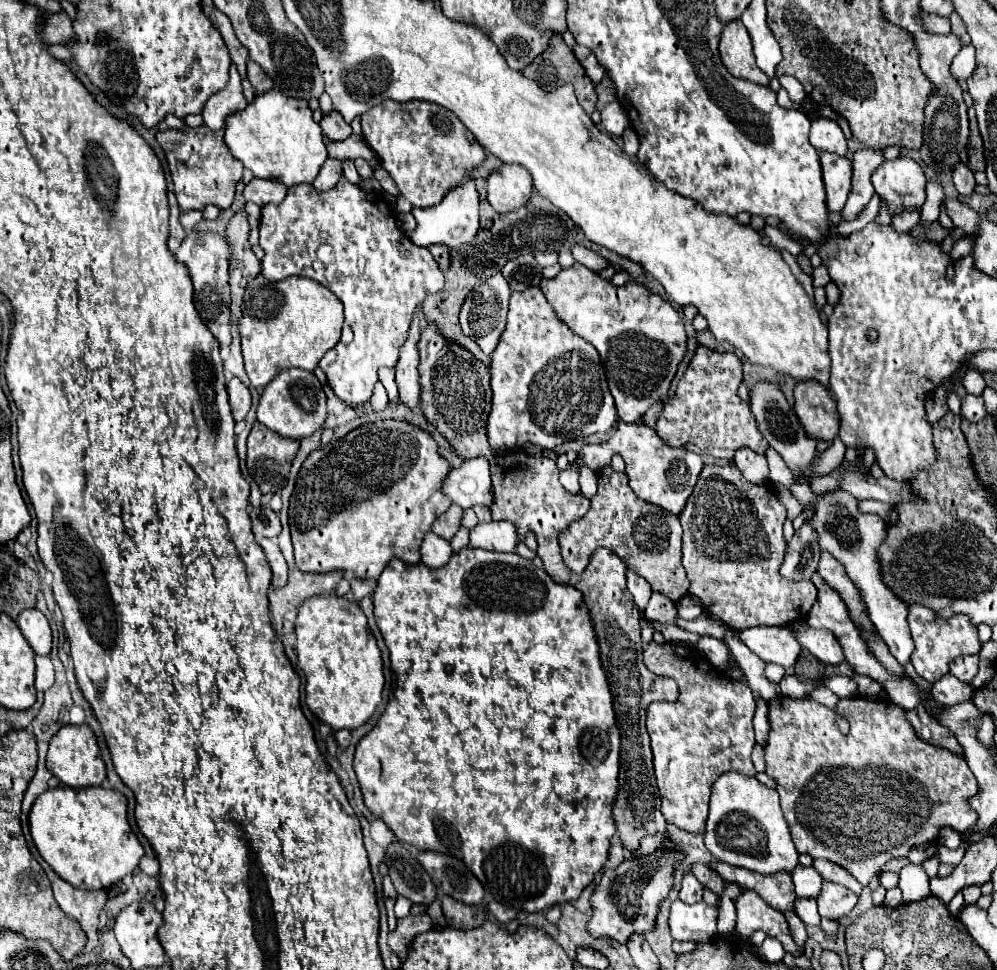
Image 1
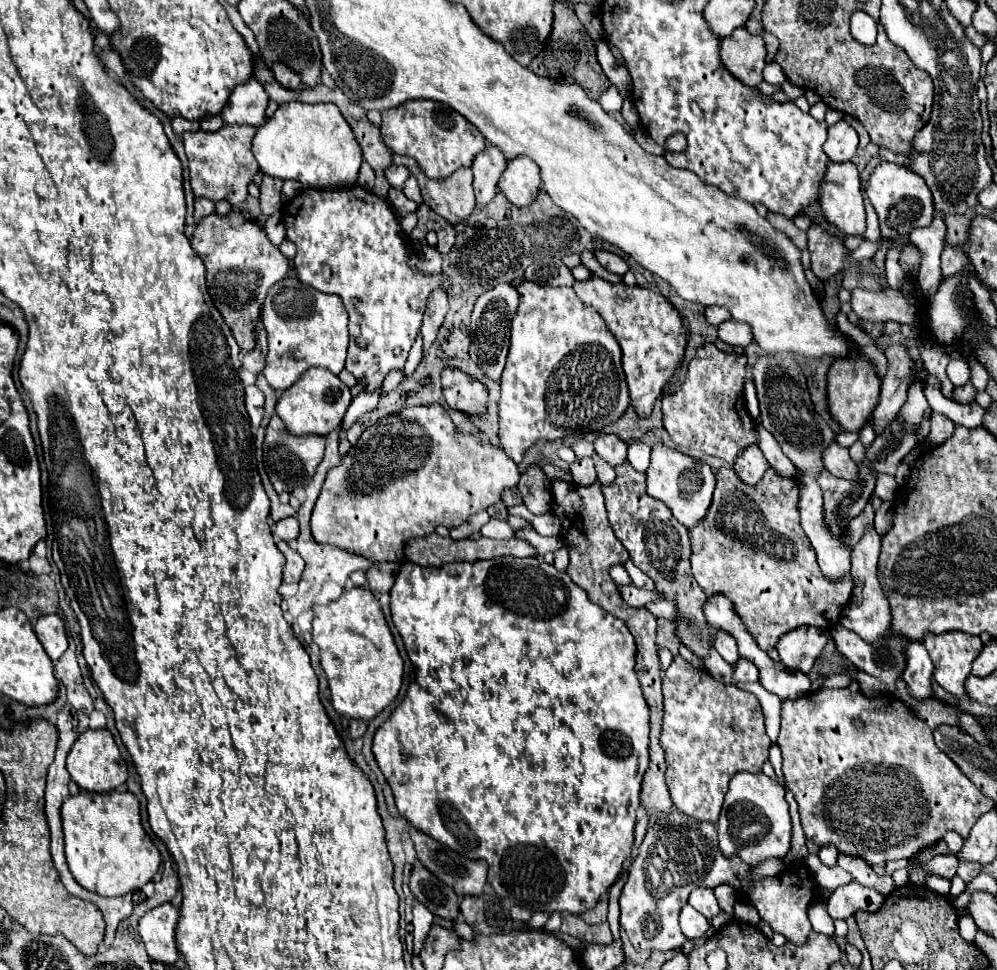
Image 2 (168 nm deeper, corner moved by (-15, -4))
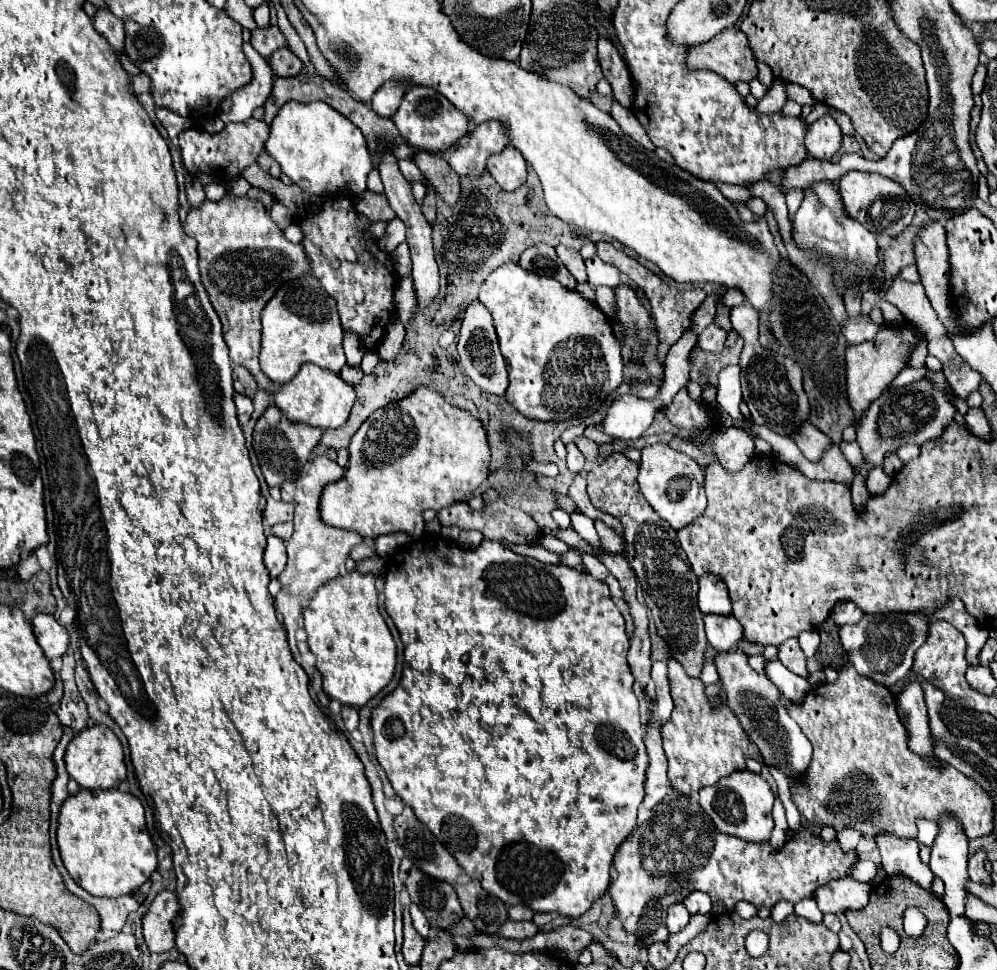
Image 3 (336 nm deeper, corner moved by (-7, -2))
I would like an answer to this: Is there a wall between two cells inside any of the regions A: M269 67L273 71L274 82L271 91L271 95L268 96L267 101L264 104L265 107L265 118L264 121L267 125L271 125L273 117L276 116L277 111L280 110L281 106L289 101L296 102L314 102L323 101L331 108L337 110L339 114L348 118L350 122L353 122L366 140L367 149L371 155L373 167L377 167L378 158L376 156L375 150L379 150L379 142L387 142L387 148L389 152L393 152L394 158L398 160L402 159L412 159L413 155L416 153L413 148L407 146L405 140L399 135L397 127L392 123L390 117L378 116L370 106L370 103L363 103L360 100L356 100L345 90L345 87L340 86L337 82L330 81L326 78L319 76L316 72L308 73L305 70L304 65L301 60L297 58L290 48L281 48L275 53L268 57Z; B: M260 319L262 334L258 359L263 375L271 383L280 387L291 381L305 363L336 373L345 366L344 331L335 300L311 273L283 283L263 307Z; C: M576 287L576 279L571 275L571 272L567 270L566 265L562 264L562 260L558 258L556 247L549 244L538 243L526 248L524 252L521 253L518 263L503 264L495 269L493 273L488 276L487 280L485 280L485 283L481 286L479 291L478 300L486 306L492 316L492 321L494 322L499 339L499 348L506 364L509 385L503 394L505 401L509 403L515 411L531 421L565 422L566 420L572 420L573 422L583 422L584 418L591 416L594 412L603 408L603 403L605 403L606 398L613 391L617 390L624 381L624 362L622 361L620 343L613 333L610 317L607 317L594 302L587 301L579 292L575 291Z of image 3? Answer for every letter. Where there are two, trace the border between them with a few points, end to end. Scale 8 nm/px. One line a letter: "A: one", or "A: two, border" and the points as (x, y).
A: two, border (304, 70), (292, 77), (274, 77)
B: one
C: two, border (518, 262), (525, 269), (533, 270), (543, 276), (553, 277), (564, 287), (574, 290)

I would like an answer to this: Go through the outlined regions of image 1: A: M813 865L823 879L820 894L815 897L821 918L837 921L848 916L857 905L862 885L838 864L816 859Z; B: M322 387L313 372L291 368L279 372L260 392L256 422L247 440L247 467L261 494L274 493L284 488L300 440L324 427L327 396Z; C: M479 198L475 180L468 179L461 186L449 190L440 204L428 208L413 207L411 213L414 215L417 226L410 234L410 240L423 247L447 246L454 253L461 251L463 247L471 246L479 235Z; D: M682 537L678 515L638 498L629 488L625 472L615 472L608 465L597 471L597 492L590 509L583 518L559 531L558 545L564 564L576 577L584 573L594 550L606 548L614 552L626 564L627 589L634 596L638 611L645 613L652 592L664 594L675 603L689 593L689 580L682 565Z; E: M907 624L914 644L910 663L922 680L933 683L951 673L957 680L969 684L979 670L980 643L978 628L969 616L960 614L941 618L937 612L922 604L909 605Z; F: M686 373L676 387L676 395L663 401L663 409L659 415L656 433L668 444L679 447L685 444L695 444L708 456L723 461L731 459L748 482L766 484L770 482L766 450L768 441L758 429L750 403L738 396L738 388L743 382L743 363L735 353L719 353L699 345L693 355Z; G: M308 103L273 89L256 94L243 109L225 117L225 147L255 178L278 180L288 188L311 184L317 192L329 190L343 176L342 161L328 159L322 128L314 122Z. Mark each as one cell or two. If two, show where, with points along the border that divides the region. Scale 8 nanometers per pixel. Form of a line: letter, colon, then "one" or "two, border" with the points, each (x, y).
A: two, border (823, 881), (840, 883), (857, 895)
B: two, border (256, 421), (284, 437), (299, 441)
C: one
D: two, border (627, 570), (631, 569), (638, 573), (653, 591)
E: two, border (977, 655), (959, 656), (948, 666), (949, 672)
F: two, border (764, 455), (749, 447), (740, 447), (732, 459)
G: two, border (327, 159), (321, 165), (311, 184)

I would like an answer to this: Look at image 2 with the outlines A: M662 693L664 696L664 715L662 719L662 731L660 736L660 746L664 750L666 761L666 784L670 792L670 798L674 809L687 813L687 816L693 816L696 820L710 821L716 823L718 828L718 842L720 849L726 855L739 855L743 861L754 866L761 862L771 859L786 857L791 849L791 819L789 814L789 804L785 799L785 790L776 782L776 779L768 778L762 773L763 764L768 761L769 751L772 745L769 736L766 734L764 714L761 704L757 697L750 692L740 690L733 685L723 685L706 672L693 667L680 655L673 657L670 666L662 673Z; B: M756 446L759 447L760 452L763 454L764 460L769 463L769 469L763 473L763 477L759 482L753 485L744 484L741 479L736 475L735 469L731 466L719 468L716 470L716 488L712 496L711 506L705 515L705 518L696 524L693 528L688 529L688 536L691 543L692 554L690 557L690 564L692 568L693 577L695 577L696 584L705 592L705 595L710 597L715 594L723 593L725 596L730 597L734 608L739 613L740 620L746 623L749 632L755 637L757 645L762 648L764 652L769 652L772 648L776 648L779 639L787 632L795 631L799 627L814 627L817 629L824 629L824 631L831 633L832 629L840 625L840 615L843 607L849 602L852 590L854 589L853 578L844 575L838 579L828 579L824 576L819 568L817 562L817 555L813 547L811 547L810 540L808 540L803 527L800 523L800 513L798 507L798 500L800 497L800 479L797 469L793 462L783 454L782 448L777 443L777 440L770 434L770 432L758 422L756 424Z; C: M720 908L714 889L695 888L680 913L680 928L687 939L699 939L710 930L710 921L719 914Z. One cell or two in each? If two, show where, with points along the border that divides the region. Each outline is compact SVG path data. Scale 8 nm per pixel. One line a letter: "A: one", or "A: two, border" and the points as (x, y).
A: two, border (761, 773), (742, 770), (738, 771), (728, 781), (716, 823)
B: two, border (769, 467), (772, 467), (783, 476), (797, 476)
C: two, border (688, 904), (692, 905), (709, 921)

